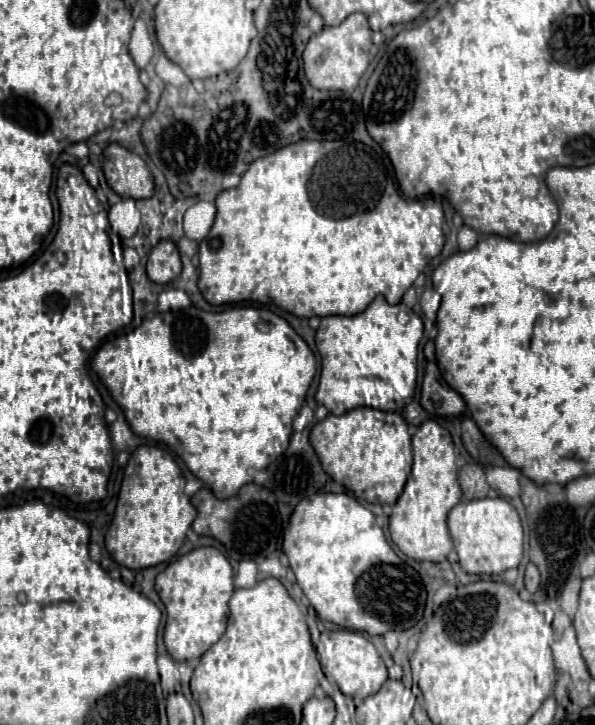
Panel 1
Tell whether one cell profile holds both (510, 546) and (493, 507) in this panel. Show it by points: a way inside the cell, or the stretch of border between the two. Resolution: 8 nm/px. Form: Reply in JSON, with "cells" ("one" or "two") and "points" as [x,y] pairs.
{"cells":"one","points":[[493,518]]}

